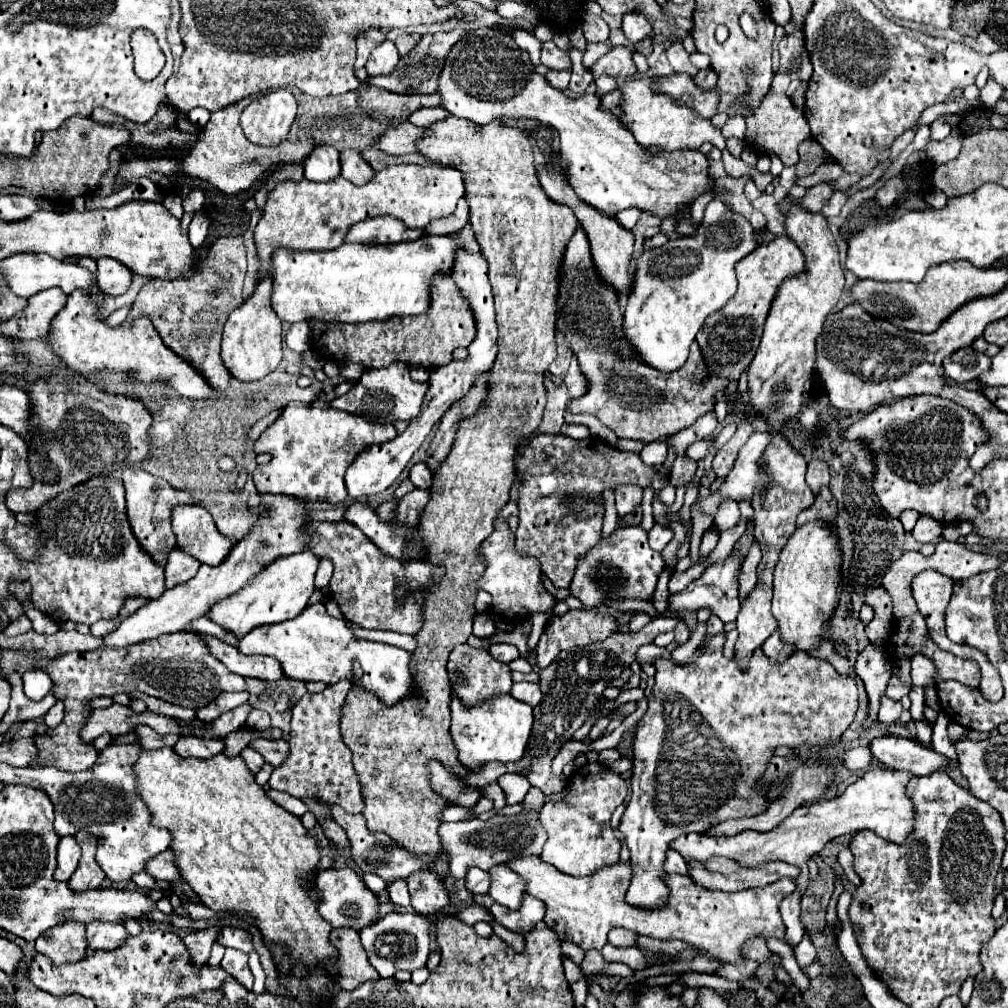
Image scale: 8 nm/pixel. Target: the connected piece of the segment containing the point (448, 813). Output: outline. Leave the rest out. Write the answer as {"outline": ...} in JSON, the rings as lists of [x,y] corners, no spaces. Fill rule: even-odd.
{"outline":[[[448,806],[442,810],[442,820],[444,822],[454,822],[454,820],[464,820],[468,810],[458,810],[456,806]]]}

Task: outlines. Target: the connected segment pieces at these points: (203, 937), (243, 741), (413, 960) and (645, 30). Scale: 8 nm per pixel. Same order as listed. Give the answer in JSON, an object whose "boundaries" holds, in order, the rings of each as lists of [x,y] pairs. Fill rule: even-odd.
{"boundaries":[[[[204,928],[204,930],[192,932],[184,938],[186,948],[190,950],[190,956],[194,958],[196,966],[204,966],[208,962],[210,948],[214,942],[218,942],[218,934],[220,934],[218,928]]],[[[238,728],[238,730],[230,732],[224,738],[224,744],[226,744],[224,754],[228,758],[234,758],[234,756],[238,756],[242,752],[242,748],[246,748],[250,744],[250,740],[262,738],[262,736],[268,736],[268,734],[266,732],[260,732],[260,730],[252,730],[252,728]]],[[[392,912],[378,922],[360,930],[362,946],[370,958],[370,964],[378,970],[382,978],[394,976],[396,970],[416,970],[426,966],[430,954],[430,924],[432,920],[418,914],[398,914]]],[[[630,10],[622,18],[622,32],[630,42],[638,42],[652,34],[652,22],[640,10]]]]}

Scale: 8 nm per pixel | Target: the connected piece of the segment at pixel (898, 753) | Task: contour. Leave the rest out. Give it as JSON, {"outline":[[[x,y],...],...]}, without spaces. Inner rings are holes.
{"outline":[[[880,736],[870,742],[872,756],[892,770],[910,770],[912,774],[932,774],[944,770],[948,764],[958,766],[958,762],[948,760],[946,756],[920,746],[910,738],[900,736]]]}

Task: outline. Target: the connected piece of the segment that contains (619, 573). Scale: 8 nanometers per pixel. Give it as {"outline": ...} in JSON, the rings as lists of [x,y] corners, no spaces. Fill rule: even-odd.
{"outline":[[[642,526],[616,528],[608,538],[602,538],[594,550],[588,550],[578,560],[570,592],[582,602],[586,610],[600,610],[608,600],[620,602],[620,598],[649,600],[664,568],[664,558],[660,552],[648,546],[648,534]]]}

